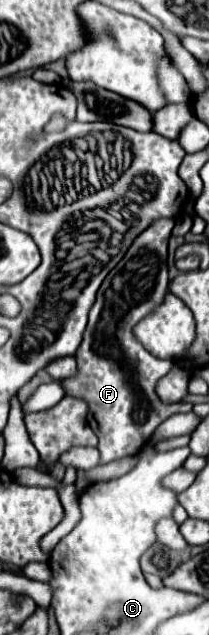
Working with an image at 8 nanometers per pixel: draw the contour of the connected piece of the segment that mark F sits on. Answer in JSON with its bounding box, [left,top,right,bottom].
[59,219,191,463]

